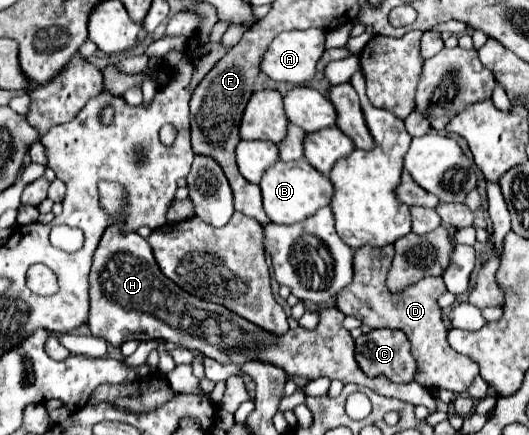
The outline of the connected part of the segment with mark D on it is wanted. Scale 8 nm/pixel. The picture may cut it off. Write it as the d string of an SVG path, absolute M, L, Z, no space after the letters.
M393 245L385 247L361 247L353 257L353 281L337 293L337 307L345 315L357 317L371 329L389 327L407 333L411 343L411 355L417 361L415 381L427 389L449 389L463 393L471 381L479 375L479 365L461 353L455 353L447 343L447 325L443 321L437 297L445 293L441 277L423 277L421 281L405 287L399 295L391 293L385 285L387 271L393 259Z

